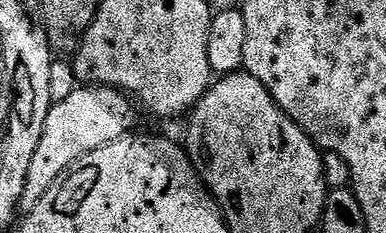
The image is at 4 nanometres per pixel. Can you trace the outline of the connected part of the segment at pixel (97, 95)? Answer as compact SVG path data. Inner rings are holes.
M83 84L65 100L54 103L51 111L45 116L45 128L41 132L41 141L37 143L37 152L33 152L33 161L29 164L29 176L25 176L23 199L19 202L19 210L32 210L53 188L53 180L61 172L65 172L81 156L122 138L132 129L135 122L135 110L131 107L132 99L124 91L114 86Z

